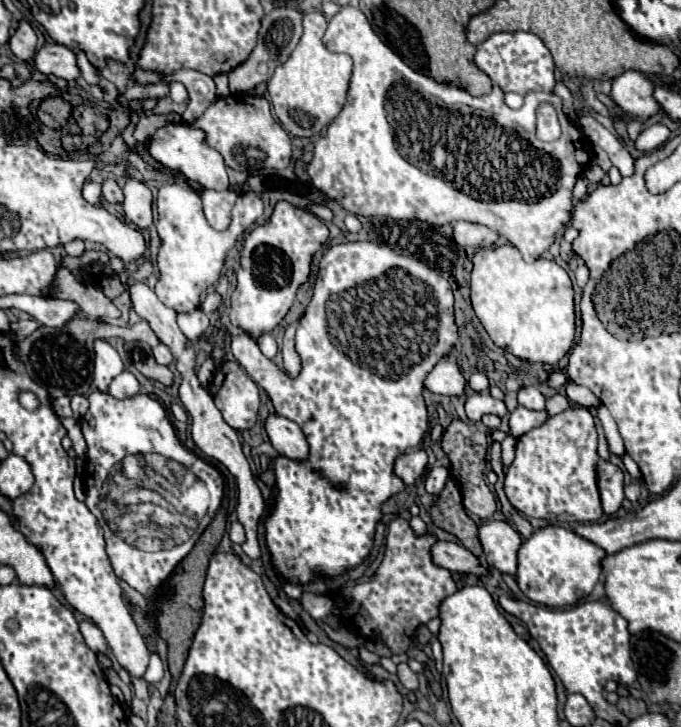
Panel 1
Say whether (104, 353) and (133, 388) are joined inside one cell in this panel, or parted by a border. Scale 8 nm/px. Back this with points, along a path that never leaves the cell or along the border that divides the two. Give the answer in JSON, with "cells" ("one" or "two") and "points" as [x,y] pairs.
{"cells":"two","points":[[107,392],[107,389],[109,388],[109,383],[111,383],[111,381],[115,377],[117,377],[117,375],[120,375],[126,368]]}

